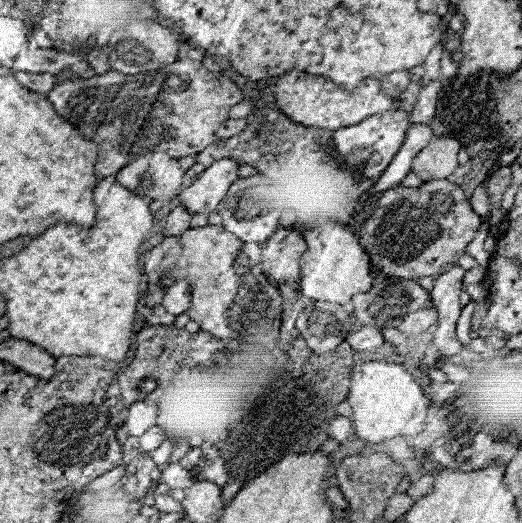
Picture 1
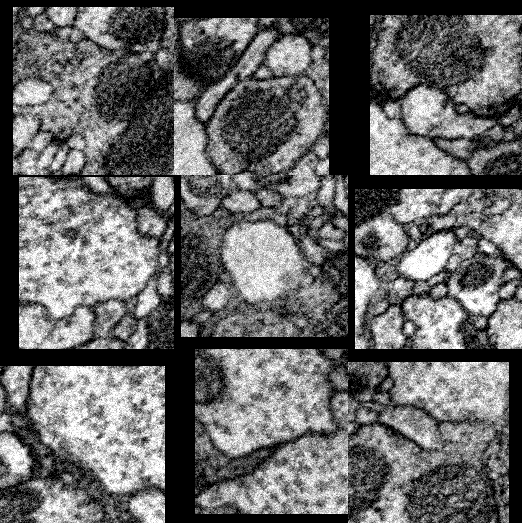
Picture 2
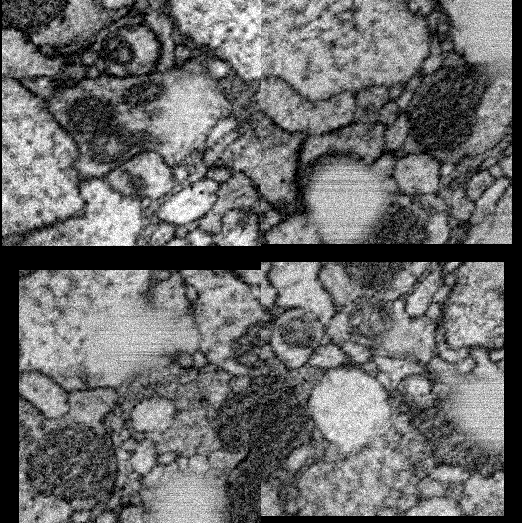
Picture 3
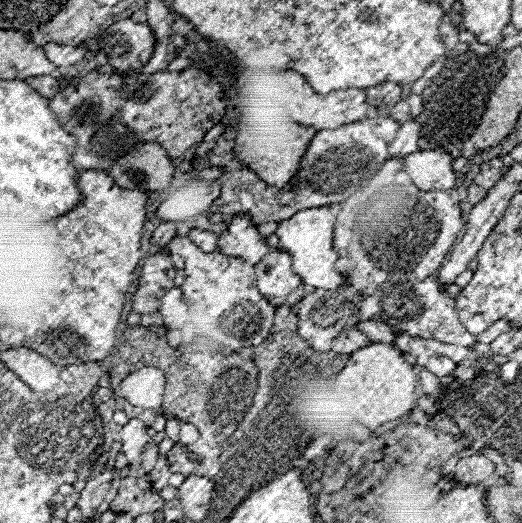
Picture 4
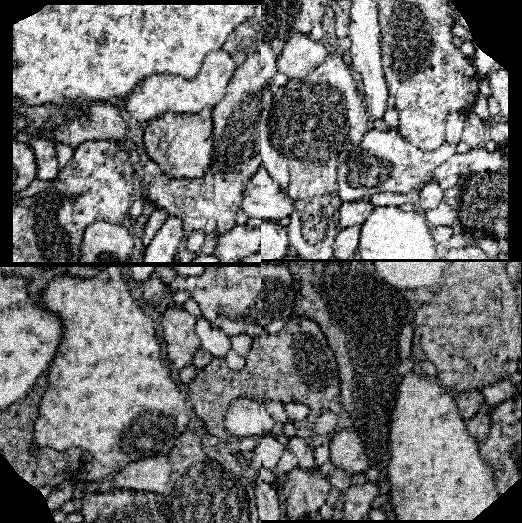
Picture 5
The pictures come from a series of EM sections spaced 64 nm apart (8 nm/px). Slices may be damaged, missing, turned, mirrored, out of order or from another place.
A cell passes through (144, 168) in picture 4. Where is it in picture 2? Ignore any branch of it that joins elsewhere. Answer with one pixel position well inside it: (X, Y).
(378, 238)

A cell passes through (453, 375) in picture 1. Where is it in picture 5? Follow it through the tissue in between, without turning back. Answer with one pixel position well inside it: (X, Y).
(431, 197)

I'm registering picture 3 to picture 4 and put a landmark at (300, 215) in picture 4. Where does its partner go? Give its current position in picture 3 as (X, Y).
(283, 220)

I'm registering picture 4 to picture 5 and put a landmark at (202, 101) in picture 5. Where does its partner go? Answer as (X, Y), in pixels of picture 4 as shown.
(311, 119)

